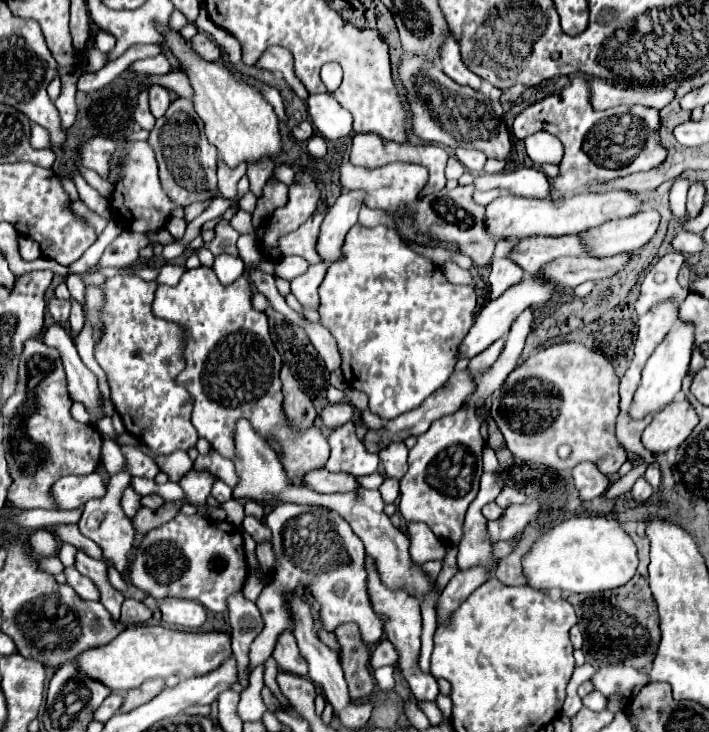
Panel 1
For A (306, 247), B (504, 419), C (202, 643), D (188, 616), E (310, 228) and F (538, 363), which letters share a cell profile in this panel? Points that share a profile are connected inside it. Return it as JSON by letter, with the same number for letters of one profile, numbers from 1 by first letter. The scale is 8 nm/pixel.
{"A":1,"B":2,"C":3,"D":4,"E":1,"F":2}

